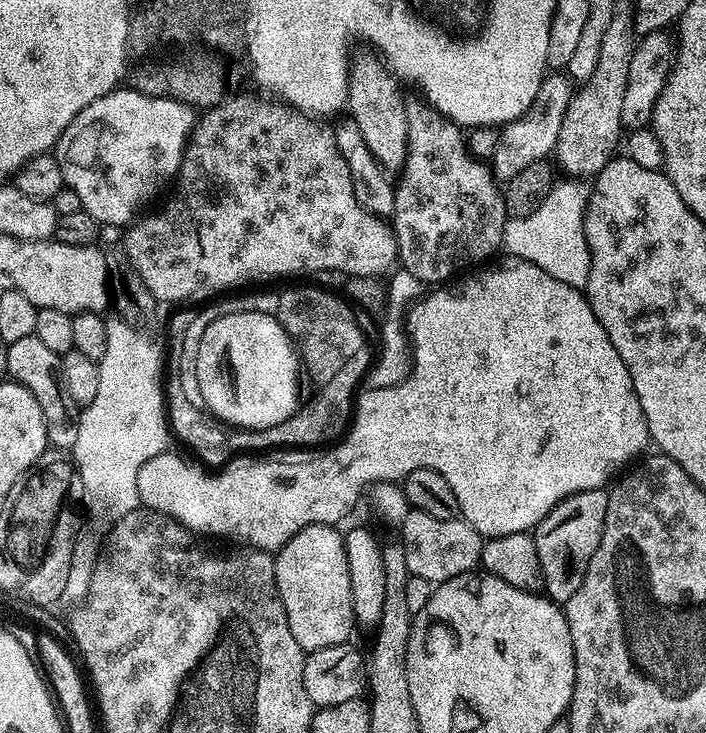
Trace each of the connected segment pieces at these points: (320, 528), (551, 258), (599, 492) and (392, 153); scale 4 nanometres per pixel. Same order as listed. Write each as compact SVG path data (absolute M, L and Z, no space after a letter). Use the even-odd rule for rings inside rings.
M331 524L306 526L275 553L276 585L286 610L290 634L308 652L345 643L354 629L354 606L350 602L350 570L343 535Z
M560 178L550 194L526 218L508 218L504 222L503 251L526 262L534 262L538 270L546 270L550 278L566 282L571 288L587 289L590 278L590 250L584 233L584 211L588 208L589 185L580 178Z
M604 488L582 490L554 506L546 518L536 525L536 549L538 562L542 566L543 591L549 600L555 600L563 606L567 600L574 598L578 586L586 578L586 570L590 566L590 558L594 558L594 550L602 542L602 526L606 526L606 506L608 492Z
M375 55L360 56L351 61L348 70L347 115L362 130L362 139L370 154L374 154L380 167L388 174L399 173L404 166L408 145L408 117L405 105L400 105L396 93L397 81Z

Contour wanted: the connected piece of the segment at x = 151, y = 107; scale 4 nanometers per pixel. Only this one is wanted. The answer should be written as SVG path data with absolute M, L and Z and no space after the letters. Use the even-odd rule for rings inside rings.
M121 86L115 92L107 92L102 98L90 102L90 106L86 106L74 117L70 122L70 126L66 126L66 130L60 135L60 140L56 143L54 149L54 157L58 166L61 167L62 178L66 188L78 194L78 199L86 214L92 215L100 226L106 226L106 224L127 226L133 223L134 218L141 215L142 209L140 207L143 204L150 203L171 180L173 183L174 177L180 171L180 163L184 157L184 148L187 146L188 138L191 136L192 130L197 123L197 109L191 104L185 104L183 100L174 100L171 96L148 96L135 86Z

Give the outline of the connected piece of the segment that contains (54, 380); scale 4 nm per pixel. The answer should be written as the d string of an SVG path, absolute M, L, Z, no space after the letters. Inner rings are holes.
M37 336L22 338L6 348L7 375L16 383L26 386L30 394L34 394L46 422L49 445L56 450L71 450L74 442L78 442L78 430L74 416L68 413L70 401L64 391L64 382L60 379L61 359L61 356L54 354L54 350L49 350Z

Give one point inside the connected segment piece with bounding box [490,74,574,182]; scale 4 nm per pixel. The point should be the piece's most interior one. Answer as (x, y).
(533, 136)

